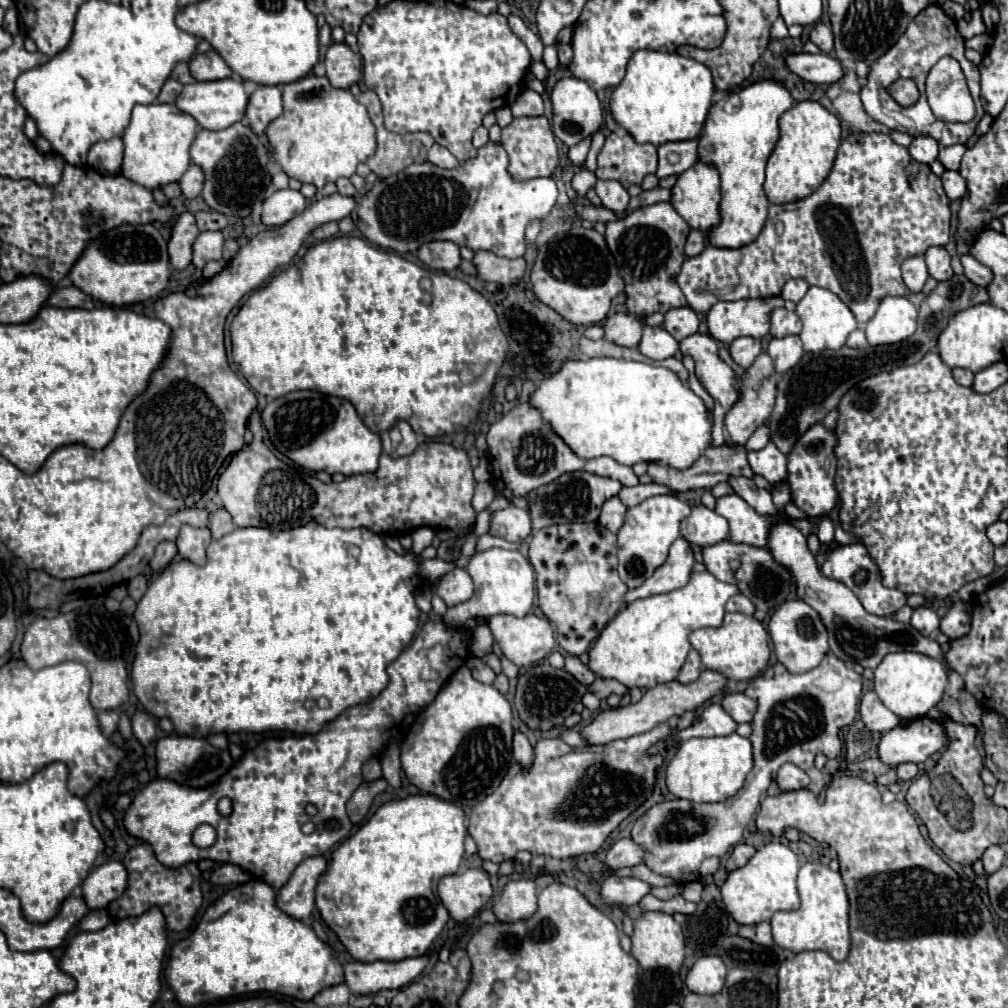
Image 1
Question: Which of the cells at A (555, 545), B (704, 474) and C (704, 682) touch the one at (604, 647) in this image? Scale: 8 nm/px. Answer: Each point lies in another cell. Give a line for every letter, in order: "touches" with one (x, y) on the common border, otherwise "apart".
A: touches (601, 630)
B: apart
C: touches (660, 684)

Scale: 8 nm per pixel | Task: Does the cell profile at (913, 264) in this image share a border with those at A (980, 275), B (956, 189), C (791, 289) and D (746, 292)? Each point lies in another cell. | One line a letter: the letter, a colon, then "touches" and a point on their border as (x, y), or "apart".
A: apart
B: apart
C: apart
D: touches (901, 271)

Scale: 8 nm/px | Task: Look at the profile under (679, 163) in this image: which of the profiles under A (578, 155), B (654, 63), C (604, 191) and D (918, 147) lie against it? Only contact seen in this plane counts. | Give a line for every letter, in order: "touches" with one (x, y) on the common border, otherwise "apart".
A: apart
B: touches (677, 140)
C: apart
D: apart

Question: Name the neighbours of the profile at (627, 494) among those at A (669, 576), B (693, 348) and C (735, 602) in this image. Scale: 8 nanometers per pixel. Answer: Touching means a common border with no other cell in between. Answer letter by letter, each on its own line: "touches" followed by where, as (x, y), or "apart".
A: apart
B: apart
C: apart

